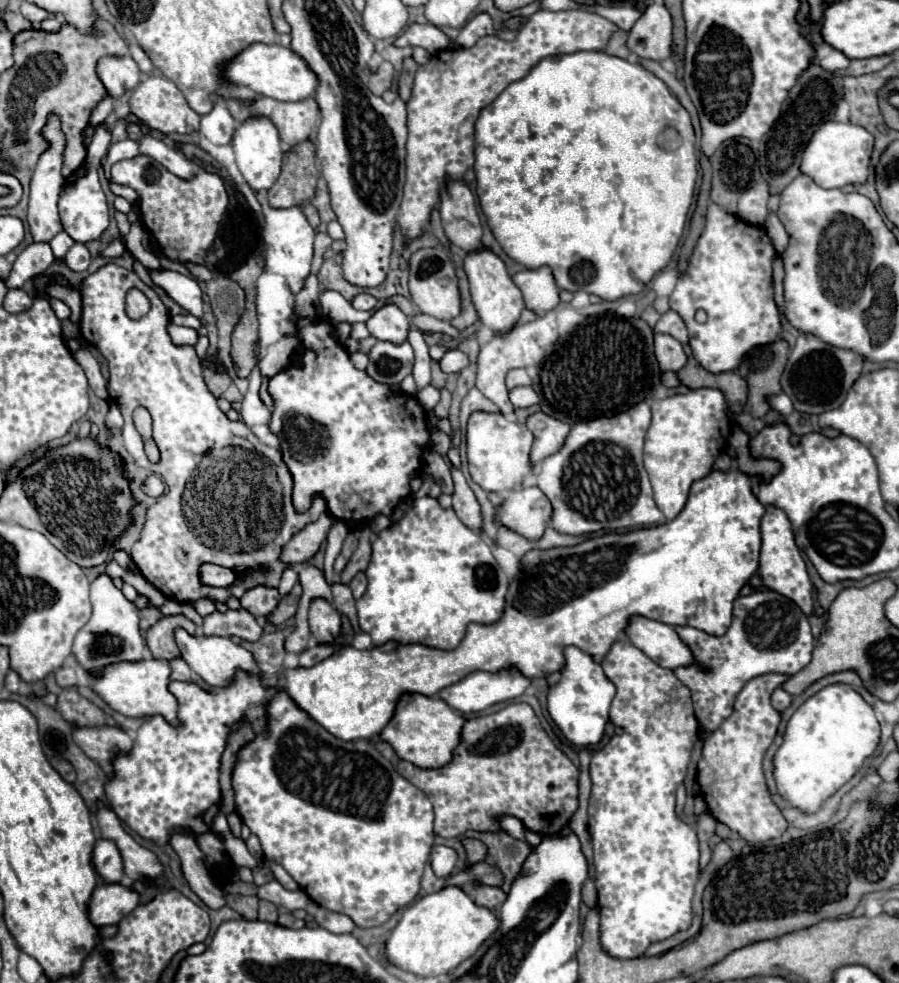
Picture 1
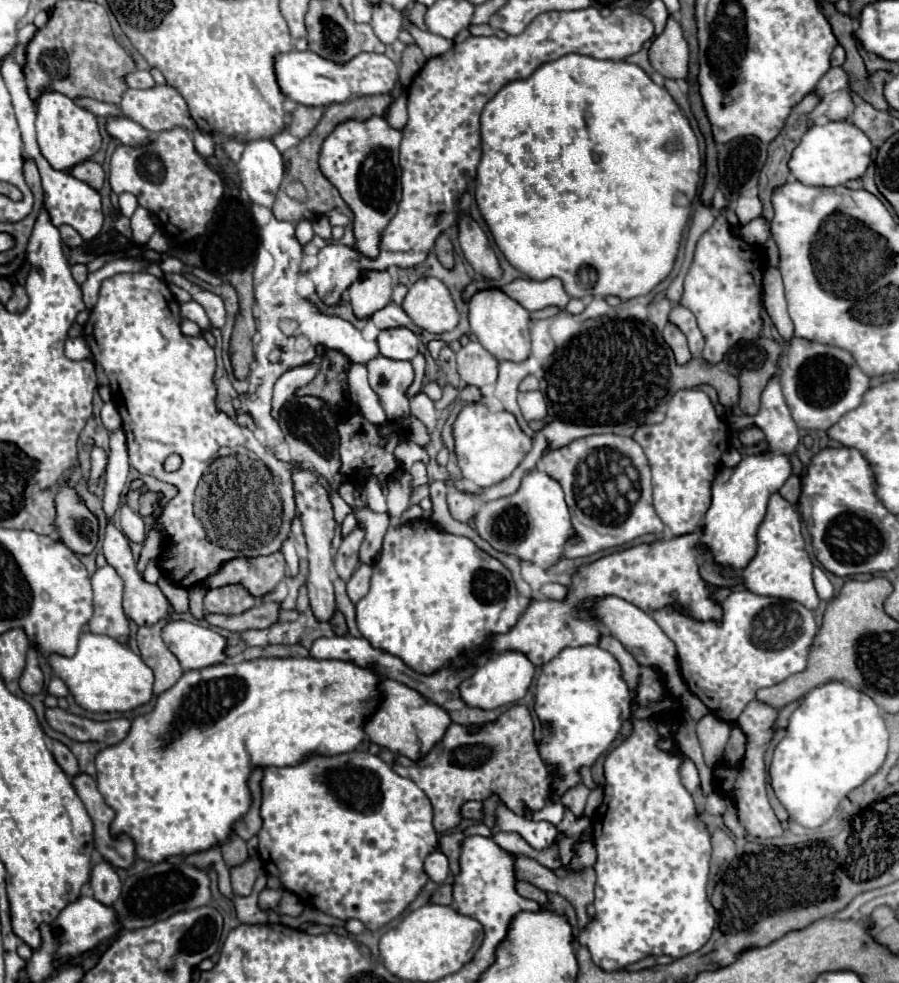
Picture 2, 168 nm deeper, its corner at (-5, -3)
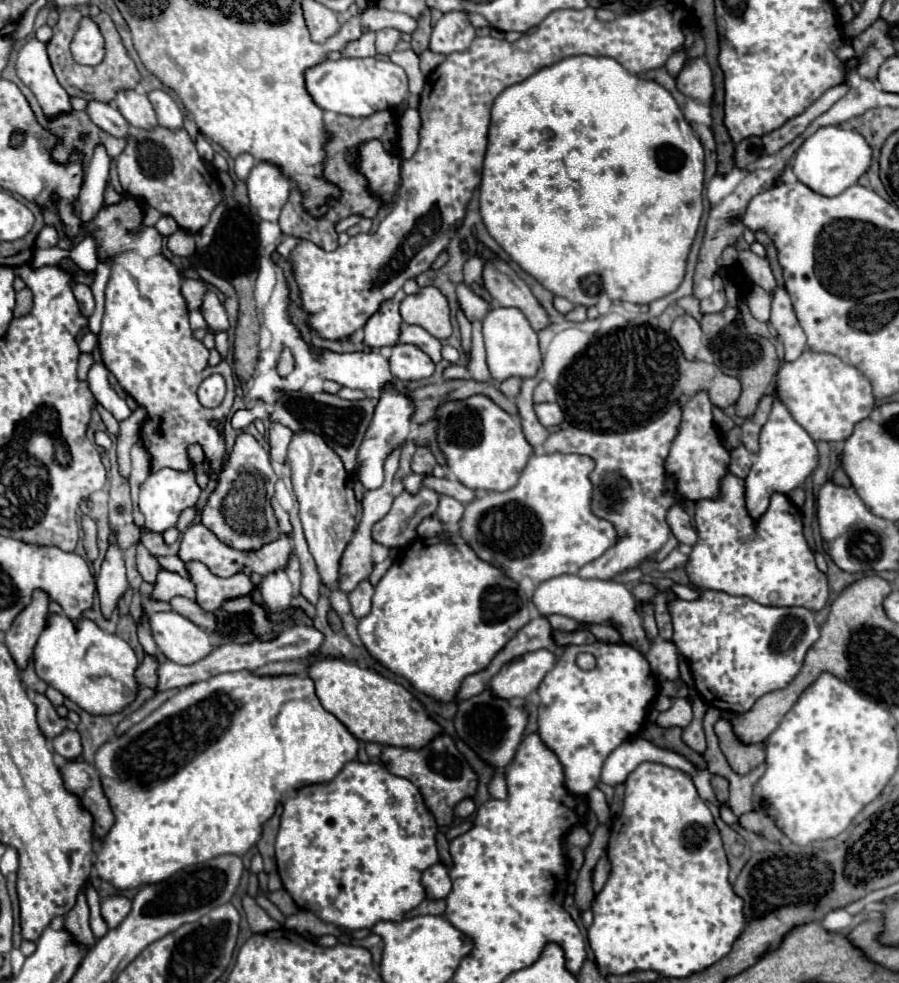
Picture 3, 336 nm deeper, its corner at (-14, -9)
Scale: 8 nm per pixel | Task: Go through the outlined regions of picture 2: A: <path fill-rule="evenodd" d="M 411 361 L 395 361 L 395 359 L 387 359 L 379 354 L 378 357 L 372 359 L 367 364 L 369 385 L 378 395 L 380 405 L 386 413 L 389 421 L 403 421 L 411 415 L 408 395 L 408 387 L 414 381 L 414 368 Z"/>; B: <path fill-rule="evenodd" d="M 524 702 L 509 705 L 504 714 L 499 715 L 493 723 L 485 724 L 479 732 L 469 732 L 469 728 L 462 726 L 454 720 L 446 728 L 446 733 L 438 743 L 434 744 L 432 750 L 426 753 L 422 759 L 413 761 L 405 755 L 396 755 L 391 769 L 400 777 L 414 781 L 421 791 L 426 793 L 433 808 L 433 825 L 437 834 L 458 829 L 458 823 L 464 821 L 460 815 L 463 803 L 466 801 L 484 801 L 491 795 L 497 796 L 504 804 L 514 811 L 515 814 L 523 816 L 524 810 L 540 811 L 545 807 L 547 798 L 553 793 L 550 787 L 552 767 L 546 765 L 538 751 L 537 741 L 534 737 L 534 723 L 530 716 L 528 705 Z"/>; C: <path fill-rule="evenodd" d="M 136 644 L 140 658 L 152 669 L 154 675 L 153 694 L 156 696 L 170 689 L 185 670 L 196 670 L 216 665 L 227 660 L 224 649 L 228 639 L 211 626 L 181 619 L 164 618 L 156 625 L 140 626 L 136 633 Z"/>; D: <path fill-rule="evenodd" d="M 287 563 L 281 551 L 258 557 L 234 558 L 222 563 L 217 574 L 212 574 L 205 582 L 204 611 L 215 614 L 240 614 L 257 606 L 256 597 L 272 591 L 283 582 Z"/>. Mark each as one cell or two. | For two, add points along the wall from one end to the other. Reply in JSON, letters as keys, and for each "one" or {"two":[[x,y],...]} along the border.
{"A":"one","B":"one","C":{"two":[[169,618],[161,628],[160,635],[165,646],[175,656],[184,670]]},"D":{"two":[[205,588],[239,582],[255,598]]}}

